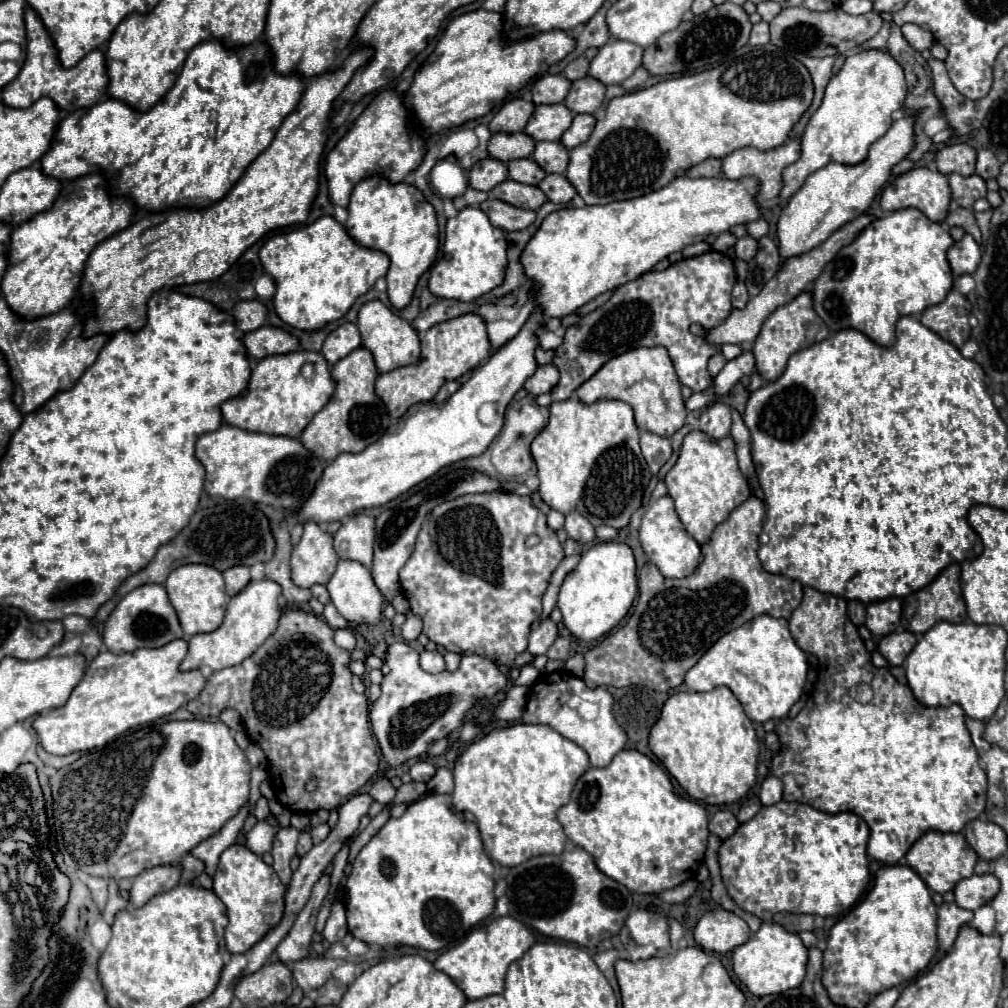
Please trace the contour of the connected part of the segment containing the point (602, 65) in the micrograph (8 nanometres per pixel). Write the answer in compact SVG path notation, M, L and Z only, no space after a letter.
M611 39L591 61L589 75L605 85L621 83L641 65L643 51L645 49L641 45L633 45L631 41Z

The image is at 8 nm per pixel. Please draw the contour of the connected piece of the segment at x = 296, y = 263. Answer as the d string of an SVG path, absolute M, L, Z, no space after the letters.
M323 215L311 225L273 235L261 247L259 257L277 285L273 295L277 315L287 325L303 331L315 331L341 319L355 299L367 293L389 269L389 257L385 253L361 247L331 215Z

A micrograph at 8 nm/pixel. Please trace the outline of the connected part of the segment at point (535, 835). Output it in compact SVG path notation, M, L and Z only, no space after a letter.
M515 723L507 727L495 727L481 739L475 739L455 759L453 807L457 811L469 811L475 815L485 852L494 863L513 867L535 855L559 855L565 845L565 833L555 813L559 807L569 803L569 795L577 779L587 769L589 755L577 743L559 735L549 725Z

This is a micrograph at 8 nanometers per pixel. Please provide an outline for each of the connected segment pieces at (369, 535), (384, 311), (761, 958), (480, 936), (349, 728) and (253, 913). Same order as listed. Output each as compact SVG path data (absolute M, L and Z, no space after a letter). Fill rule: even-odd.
M365 513L349 517L333 537L335 537L335 551L341 559L355 559L361 561L365 567L371 567L373 541L375 541L373 517Z
M379 299L367 301L361 309L359 309L359 319L357 319L357 327L361 331L361 339L363 345L373 353L375 357L375 365L379 369L379 373L403 367L403 365L411 365L419 359L421 355L421 345L419 345L419 337L417 331L413 329L413 325L409 321L405 321L403 317L399 317L397 313L393 313L387 305L383 305Z
M763 923L757 933L753 933L753 941L747 941L745 945L739 945L733 951L733 969L741 983L747 985L747 989L753 995L773 995L787 989L793 989L801 985L805 977L805 965L807 965L807 947L803 945L801 937L797 933L785 931L777 923Z
M505 915L505 917L495 917L491 923L475 927L463 943L447 949L437 957L433 963L435 969L447 973L457 987L467 995L467 999L481 999L487 995L503 993L503 983L505 983L505 973L507 967L521 959L523 953L535 943L533 933L519 923L517 919Z
M285 611L279 619L279 627L277 631L251 655L247 657L245 661L241 661L239 665L233 665L229 669L221 669L221 671L215 671L211 673L205 689L201 691L201 695L195 699L195 701L189 701L187 703L187 709L195 715L201 715L201 717L219 717L219 713L227 707L239 711L241 719L243 719L243 725L245 725L245 731L249 735L249 739L257 745L261 745L261 749L265 751L267 755L267 761L269 761L269 779L271 779L271 785L273 785L273 791L277 795L277 801L289 809L289 811L317 811L317 809L337 809L341 803L345 803L351 795L355 795L377 771L379 771L379 755L377 755L377 741L371 733L371 727L369 727L369 703L365 699L365 695L359 695L353 691L353 685L351 685L351 679L353 679L353 673L349 669L349 663L351 663L351 653L347 649L341 649L335 645L333 641L333 629L317 615L313 613L303 613L303 611ZM315 775L319 785L315 789L315 793L307 793L305 791L305 783L307 779Z
M235 843L221 853L217 873L213 877L213 891L227 907L229 925L225 929L225 943L229 953L245 953L283 917L285 885L277 877L275 869L245 845Z

